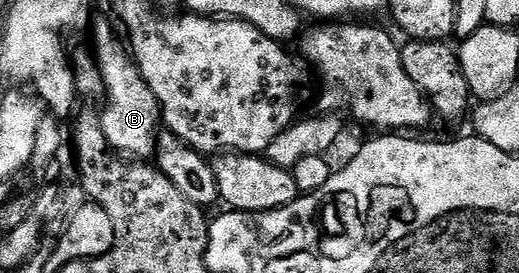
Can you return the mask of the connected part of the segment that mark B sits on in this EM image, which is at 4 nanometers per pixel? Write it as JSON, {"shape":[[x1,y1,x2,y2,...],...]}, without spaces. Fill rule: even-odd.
{"shape":[[100,20,97,24,95,21,90,28,92,40,96,43,94,57,108,95,106,107,103,109,105,112,102,112,102,127,113,153,148,162,155,157,156,138,162,131,160,103,158,98,154,98,154,90,146,86,146,78,142,78,142,70,136,65,136,58,129,45,122,36,120,41,120,36,116,33,117,25,109,20]]}

